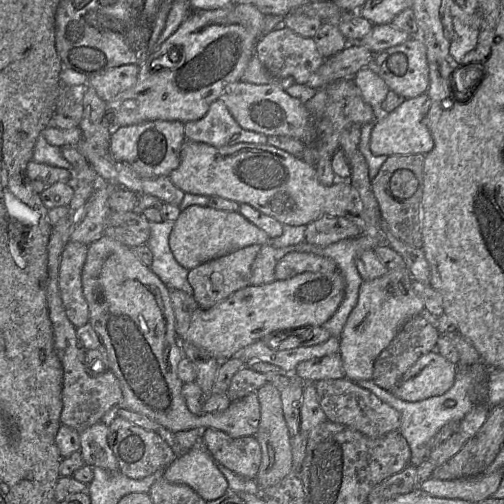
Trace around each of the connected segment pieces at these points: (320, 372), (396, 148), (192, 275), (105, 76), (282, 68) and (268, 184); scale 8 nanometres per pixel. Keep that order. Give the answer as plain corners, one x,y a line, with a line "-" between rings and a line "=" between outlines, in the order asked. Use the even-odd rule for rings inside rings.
339,352
303,361
297,365
293,374
306,383
346,377
=
427,93
417,97
406,99
390,113
380,114
374,123
370,135
370,150
373,155
392,156
427,154
434,147
434,139
425,123
425,115
430,106
430,98
=
251,245
203,263
187,274
192,287
192,296
199,308
208,309
226,299
234,292
250,285
253,262
260,250
260,245
=
126,64
89,77
87,85
94,88
98,96
107,103
119,93
131,88
136,83
138,74
138,65
=
287,27
263,35
255,46
255,55
265,69
277,80
292,78
295,84
306,84
325,60
312,38
305,38
=
185,140
180,151
179,166
169,175
170,181
184,193
219,196
238,204
248,204
283,225
307,226
324,215
360,217
363,204
358,191
349,180
336,180
331,186
322,185
317,179
316,168
300,158
260,143
239,143
223,147

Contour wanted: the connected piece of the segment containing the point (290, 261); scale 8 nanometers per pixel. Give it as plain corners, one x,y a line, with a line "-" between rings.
291,252
276,263
276,280
287,280
304,272
332,274
337,271
334,260
312,253

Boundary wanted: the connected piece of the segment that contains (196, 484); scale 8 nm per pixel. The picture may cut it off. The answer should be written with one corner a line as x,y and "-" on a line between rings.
201,440
189,451
178,455
165,469
162,478
190,486
206,501
215,500
229,491
225,476

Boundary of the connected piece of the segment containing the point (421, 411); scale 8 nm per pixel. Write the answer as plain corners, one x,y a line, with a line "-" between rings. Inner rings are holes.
483,362
472,366
464,366
458,370
453,387
441,396
428,398
420,402
406,402
392,394
392,392
377,386
373,380
360,380
356,383
373,392
384,403
390,405
401,414
399,432
408,442
411,449
411,465
418,468
424,463
434,450
434,438
446,425
460,424
465,416
474,408
471,402
473,383
485,382
487,370

